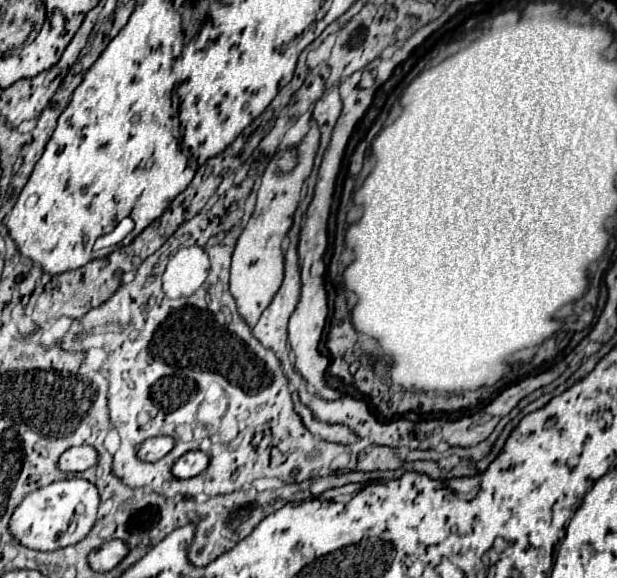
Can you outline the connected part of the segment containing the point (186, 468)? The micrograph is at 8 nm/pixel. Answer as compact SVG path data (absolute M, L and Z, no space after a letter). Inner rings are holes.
M190 451L186 455L182 455L176 463L174 463L174 475L178 479L190 479L200 475L210 463L210 457L202 451Z

